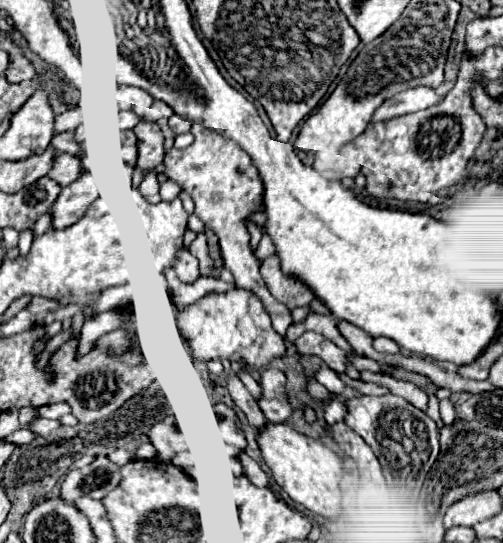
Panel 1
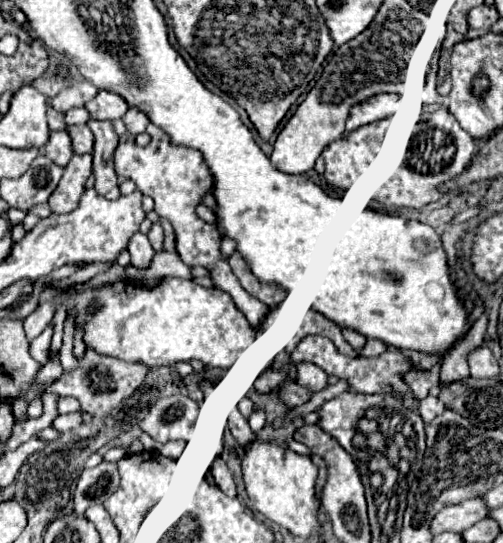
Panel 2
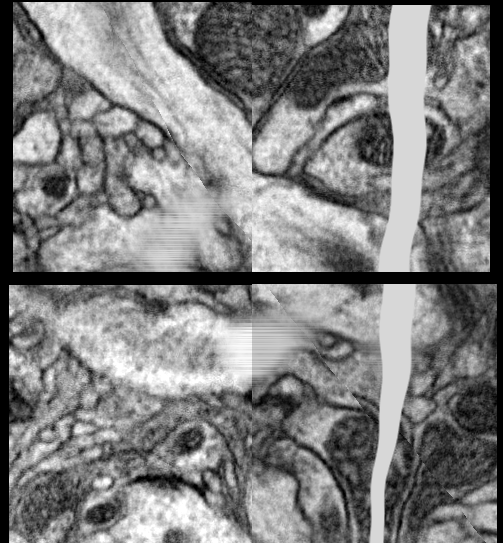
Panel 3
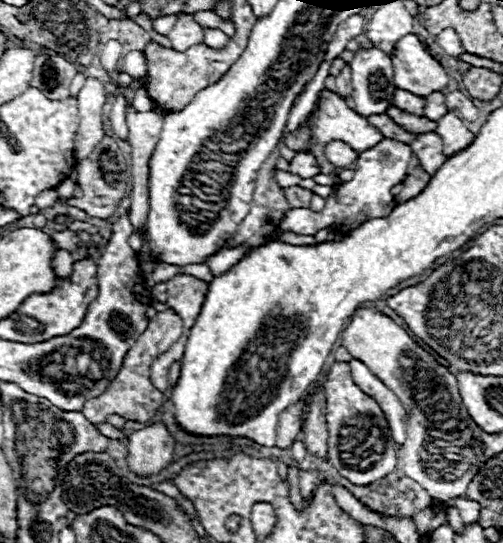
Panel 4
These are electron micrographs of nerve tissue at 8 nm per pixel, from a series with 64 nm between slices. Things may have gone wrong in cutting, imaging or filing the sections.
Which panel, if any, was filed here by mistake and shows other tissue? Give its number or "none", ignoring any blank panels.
none

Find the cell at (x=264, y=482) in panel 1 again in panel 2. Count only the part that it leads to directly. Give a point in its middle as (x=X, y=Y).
(x=218, y=468)

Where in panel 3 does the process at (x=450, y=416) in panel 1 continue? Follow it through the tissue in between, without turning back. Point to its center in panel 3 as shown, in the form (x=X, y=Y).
(x=363, y=375)

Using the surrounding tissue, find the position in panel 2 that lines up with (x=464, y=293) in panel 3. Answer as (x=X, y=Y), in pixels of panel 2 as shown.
(x=466, y=292)

